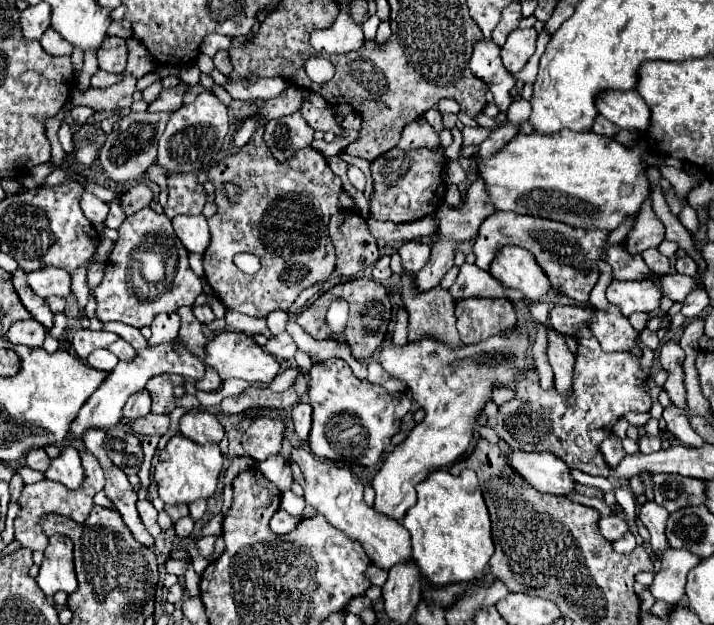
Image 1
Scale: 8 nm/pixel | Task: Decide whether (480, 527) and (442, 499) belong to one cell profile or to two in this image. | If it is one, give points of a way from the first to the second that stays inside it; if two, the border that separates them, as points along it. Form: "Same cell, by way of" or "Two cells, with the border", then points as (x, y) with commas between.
Same cell, by way of (466, 507)

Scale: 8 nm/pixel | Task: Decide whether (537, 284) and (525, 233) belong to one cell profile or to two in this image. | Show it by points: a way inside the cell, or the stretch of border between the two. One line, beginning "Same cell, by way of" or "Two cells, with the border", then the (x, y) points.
Two cells, with the border (492, 262), (495, 252), (504, 245), (523, 247), (534, 256), (535, 262), (538, 263), (546, 274), (546, 277), (550, 280), (551, 289)

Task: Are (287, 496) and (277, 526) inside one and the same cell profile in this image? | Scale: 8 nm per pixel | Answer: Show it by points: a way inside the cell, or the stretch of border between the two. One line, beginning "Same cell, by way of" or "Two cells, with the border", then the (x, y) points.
Two cells, with the border (280, 508), (286, 511), (286, 513), (289, 513), (290, 515), (301, 517)

